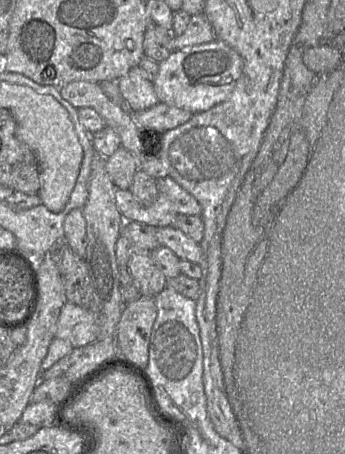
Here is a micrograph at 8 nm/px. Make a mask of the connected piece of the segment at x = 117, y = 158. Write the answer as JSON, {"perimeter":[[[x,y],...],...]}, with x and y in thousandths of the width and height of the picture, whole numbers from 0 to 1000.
{"perimeter":[[[351,322],[319,346],[304,348],[304,368],[339,414],[377,419],[403,359],[377,333]]]}

